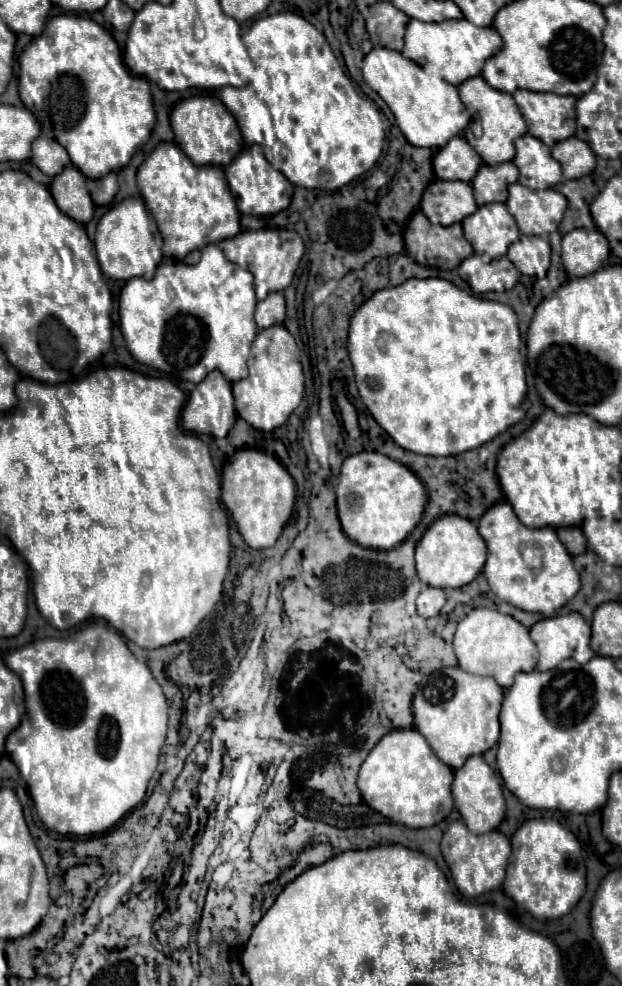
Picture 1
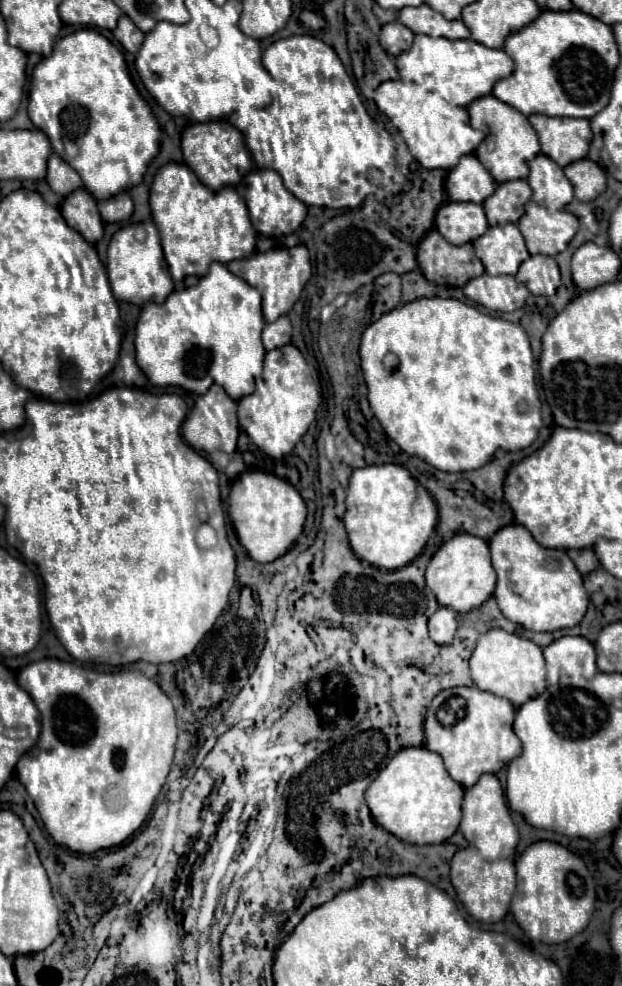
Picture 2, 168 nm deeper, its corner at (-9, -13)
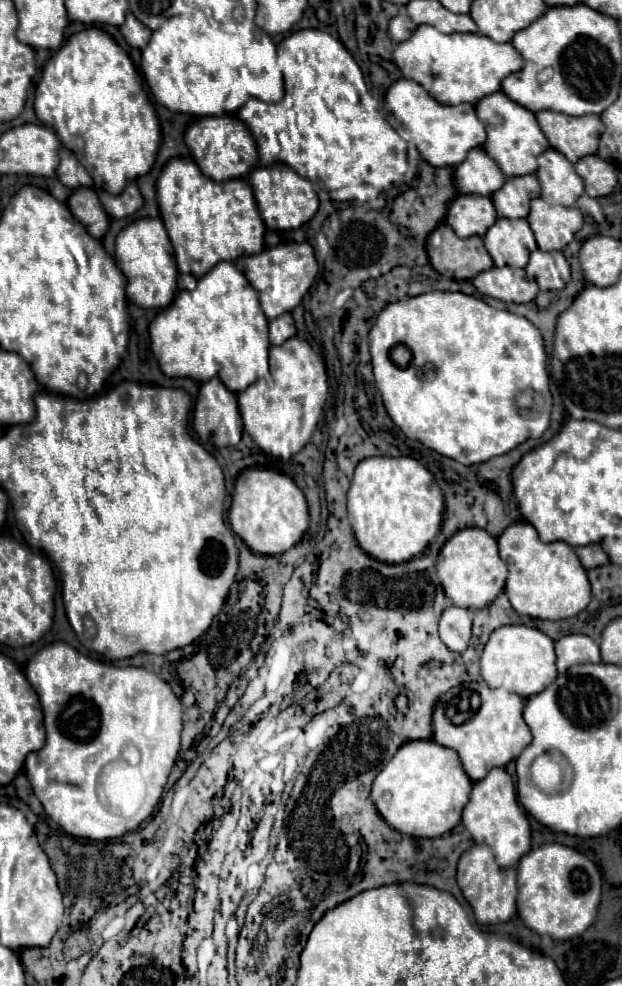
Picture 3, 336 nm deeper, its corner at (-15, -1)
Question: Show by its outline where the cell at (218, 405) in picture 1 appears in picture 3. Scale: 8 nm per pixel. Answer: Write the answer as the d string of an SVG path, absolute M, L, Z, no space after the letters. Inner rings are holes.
M219 377L203 383L193 409L193 431L201 441L215 447L231 447L241 441L243 423L237 397Z

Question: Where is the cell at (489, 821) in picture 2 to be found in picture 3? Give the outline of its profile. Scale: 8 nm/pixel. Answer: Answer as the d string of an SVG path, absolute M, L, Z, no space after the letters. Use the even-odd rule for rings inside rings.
M495 767L487 773L485 779L473 783L471 799L463 809L463 825L473 837L475 843L481 843L493 851L495 861L499 863L501 869L515 867L519 863L519 857L531 849L531 827L525 811L517 803L517 793L515 793L515 783L511 775Z

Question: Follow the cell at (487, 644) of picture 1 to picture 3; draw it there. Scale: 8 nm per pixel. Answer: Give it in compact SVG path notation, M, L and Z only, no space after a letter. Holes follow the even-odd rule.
M505 625L495 629L481 653L481 677L491 689L503 687L525 699L541 693L557 677L553 639L539 629L525 625Z

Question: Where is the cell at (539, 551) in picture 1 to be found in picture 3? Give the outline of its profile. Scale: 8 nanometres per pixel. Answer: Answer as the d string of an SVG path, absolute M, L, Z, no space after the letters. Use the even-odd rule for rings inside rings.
M513 523L499 537L499 553L509 567L505 593L519 615L537 619L567 619L583 611L591 601L591 587L587 571L569 545L555 541L545 545L531 523Z

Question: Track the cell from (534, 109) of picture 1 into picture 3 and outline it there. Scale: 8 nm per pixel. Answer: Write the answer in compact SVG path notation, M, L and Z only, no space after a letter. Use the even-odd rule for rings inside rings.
M539 111L537 121L549 145L571 163L597 153L597 141L605 129L599 115L571 117L555 111Z

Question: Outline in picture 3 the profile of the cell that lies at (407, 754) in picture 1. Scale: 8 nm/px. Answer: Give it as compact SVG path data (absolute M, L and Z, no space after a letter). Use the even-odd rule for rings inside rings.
M427 739L427 741L407 741L399 747L395 757L379 771L379 775L373 781L371 799L381 813L381 817L399 833L407 833L411 837L441 837L443 833L451 831L461 821L461 811L469 801L473 781L463 771L463 765L459 761L459 755L453 749L441 747L439 743Z

